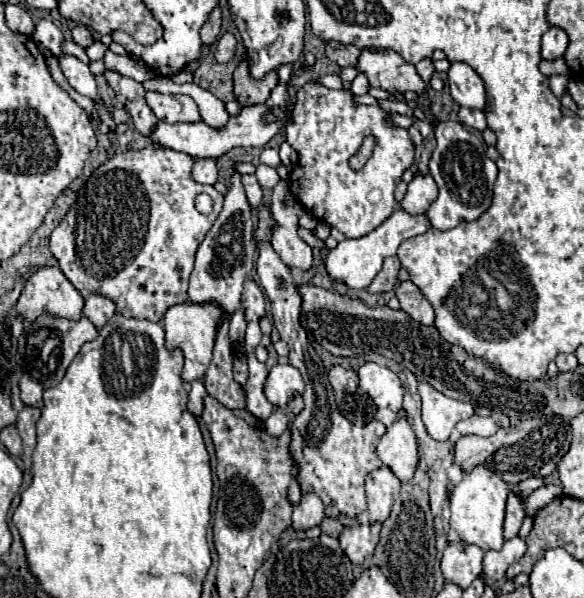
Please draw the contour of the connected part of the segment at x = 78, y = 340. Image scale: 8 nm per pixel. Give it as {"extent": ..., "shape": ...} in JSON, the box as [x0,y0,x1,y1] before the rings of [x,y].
{"extent":[16,315,98,407],"shape":[[[40,315],[36,321],[26,323],[24,333],[18,341],[18,353],[16,363],[20,367],[18,375],[18,387],[20,387],[20,399],[28,407],[42,407],[42,393],[44,389],[50,389],[58,385],[64,379],[64,373],[68,371],[68,365],[78,355],[80,347],[92,339],[96,339],[98,331],[88,321],[88,317],[80,317],[78,321],[62,319],[54,315]]]}

